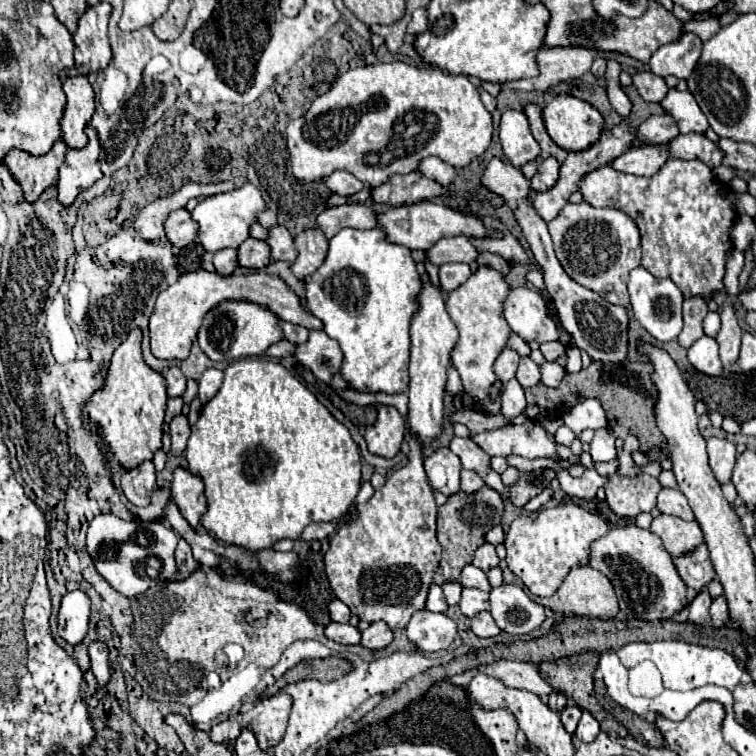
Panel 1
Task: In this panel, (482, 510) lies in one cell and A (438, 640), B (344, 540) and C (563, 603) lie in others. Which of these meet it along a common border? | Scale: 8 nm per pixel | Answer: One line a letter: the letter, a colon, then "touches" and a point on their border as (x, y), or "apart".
A: apart
B: touches (440, 559)
C: apart

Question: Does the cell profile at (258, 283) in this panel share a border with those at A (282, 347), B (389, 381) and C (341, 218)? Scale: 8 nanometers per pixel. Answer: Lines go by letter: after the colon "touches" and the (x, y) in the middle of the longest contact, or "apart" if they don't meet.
A: apart
B: touches (314, 316)
C: apart

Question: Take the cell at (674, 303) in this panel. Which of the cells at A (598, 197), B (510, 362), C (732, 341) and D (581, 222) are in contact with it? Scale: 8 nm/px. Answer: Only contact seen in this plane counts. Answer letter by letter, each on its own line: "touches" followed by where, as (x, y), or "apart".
A: touches (664, 277)
B: apart
C: apart
D: touches (627, 284)

